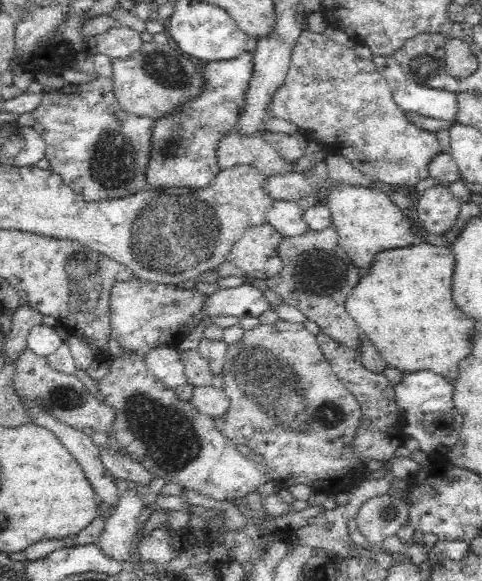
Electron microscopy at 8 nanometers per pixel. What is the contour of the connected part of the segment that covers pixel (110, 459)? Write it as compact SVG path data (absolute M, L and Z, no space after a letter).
M110 446L99 448L99 457L103 460L103 467L105 467L114 478L131 480L131 482L137 482L137 484L141 484L141 486L149 486L156 478L145 466L131 460L129 455L123 455L115 451L115 449Z

